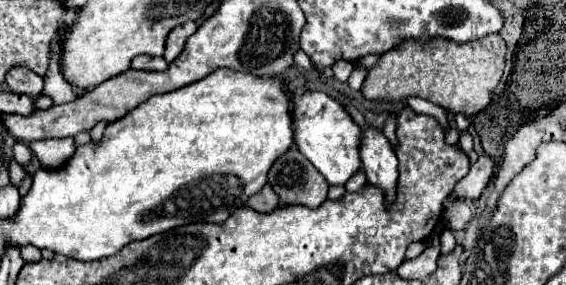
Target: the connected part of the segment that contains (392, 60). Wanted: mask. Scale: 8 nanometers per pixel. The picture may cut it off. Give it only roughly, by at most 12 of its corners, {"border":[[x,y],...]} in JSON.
{"border":[[404,42],[370,68],[368,100],[490,104],[506,42]]}

